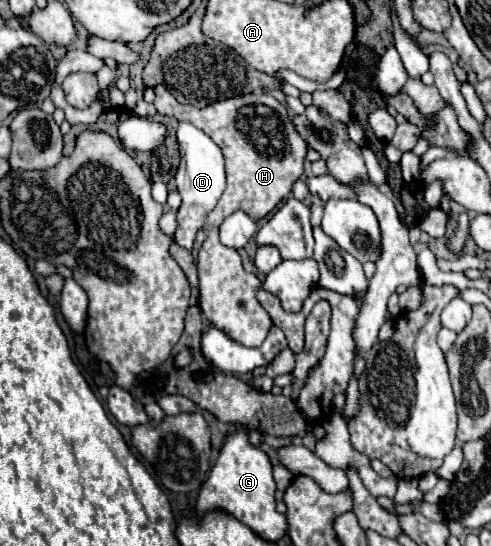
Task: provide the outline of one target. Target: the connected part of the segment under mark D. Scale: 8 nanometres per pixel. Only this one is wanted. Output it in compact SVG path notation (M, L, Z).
M180 121L178 129L176 129L176 141L178 141L178 151L180 151L180 165L176 171L176 189L182 197L182 205L176 211L176 233L174 233L174 241L184 247L184 249L192 249L196 231L202 229L206 215L216 207L220 195L224 193L226 187L226 177L224 177L224 157L220 147L198 127L194 127L192 123Z

